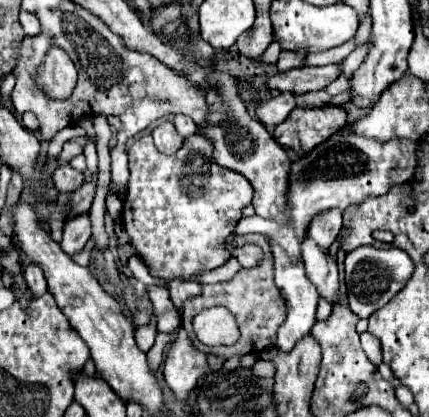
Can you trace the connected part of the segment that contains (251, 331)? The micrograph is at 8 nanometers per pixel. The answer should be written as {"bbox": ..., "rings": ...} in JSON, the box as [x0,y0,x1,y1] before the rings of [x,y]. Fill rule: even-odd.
{"bbox":[183,234,285,358],"rings":[[[257,234],[257,246],[265,248],[265,256],[259,262],[259,266],[255,268],[241,268],[231,280],[227,282],[217,282],[217,284],[205,284],[203,292],[199,296],[187,298],[185,306],[183,306],[183,328],[189,334],[193,346],[205,354],[213,354],[213,356],[221,356],[221,358],[233,358],[233,356],[245,356],[245,354],[255,354],[267,348],[275,346],[275,338],[277,338],[277,328],[281,326],[281,322],[285,320],[285,300],[281,300],[281,294],[277,292],[277,286],[273,284],[273,256],[271,256],[271,248],[265,236]],[[213,306],[223,306],[229,312],[235,314],[241,338],[233,344],[233,346],[215,346],[209,348],[205,344],[201,344],[197,340],[197,336],[193,334],[191,328],[191,320],[195,314],[199,314],[205,308],[213,308]]]}

